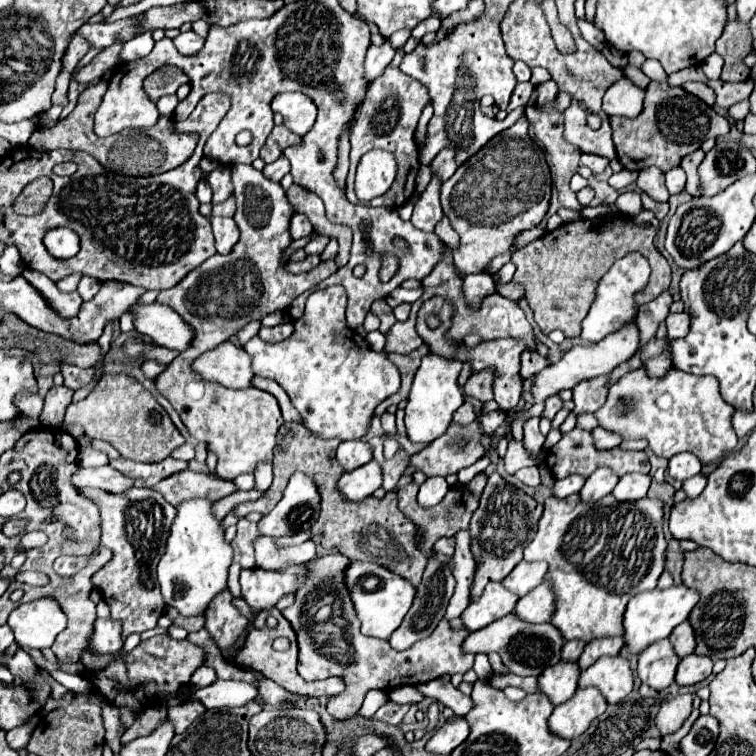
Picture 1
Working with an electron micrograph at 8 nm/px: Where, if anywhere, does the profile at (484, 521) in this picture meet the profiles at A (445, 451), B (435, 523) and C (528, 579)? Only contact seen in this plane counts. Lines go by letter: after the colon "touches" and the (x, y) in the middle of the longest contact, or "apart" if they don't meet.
A: apart
B: touches (474, 513)
C: touches (511, 570)

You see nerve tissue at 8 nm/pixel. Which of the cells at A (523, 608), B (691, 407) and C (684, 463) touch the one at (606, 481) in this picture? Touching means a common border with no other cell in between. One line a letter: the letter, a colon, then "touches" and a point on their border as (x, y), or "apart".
A: apart
B: apart
C: apart

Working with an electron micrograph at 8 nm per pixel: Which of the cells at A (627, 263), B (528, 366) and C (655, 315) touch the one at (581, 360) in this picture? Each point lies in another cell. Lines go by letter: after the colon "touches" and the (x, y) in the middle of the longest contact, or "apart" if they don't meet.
A: touches (606, 335)
B: touches (541, 370)
C: touches (639, 333)

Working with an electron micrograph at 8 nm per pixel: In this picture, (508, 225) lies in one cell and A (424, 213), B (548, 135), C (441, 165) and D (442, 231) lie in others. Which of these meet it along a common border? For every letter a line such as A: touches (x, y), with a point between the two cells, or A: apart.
A: touches (439, 199)
B: touches (542, 149)
C: touches (452, 175)
D: touches (454, 230)

